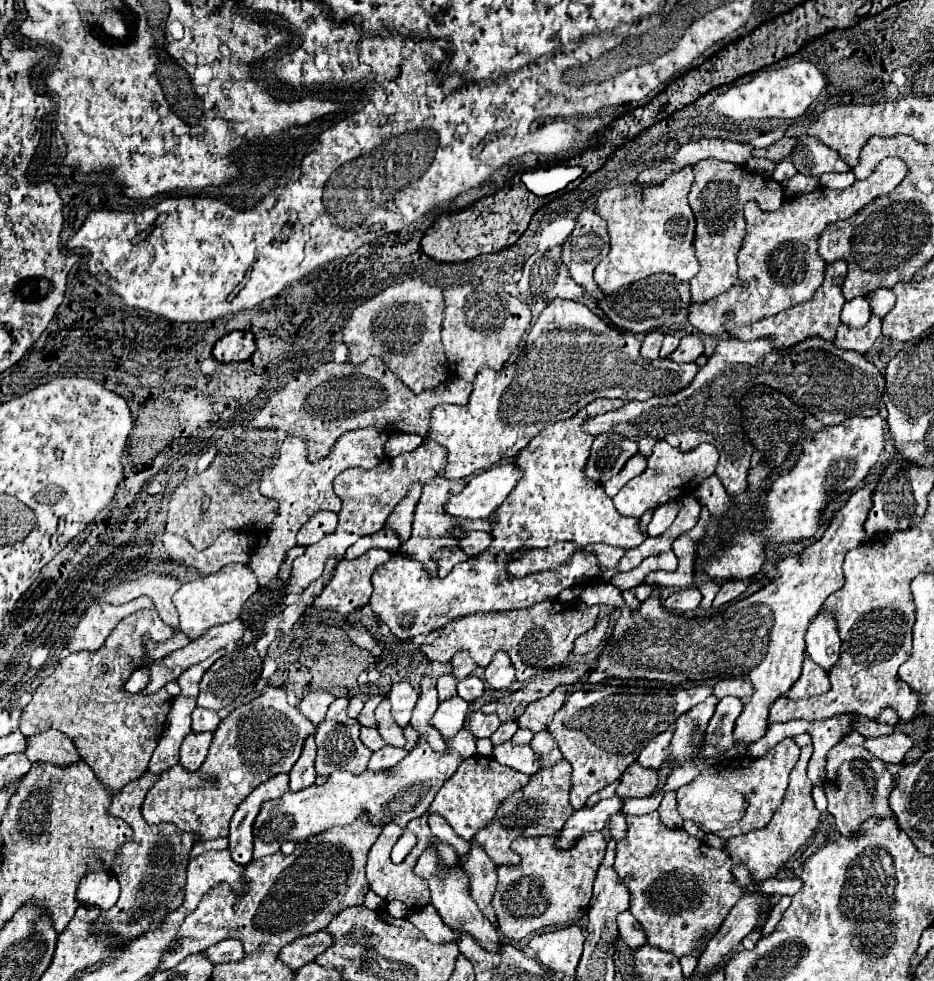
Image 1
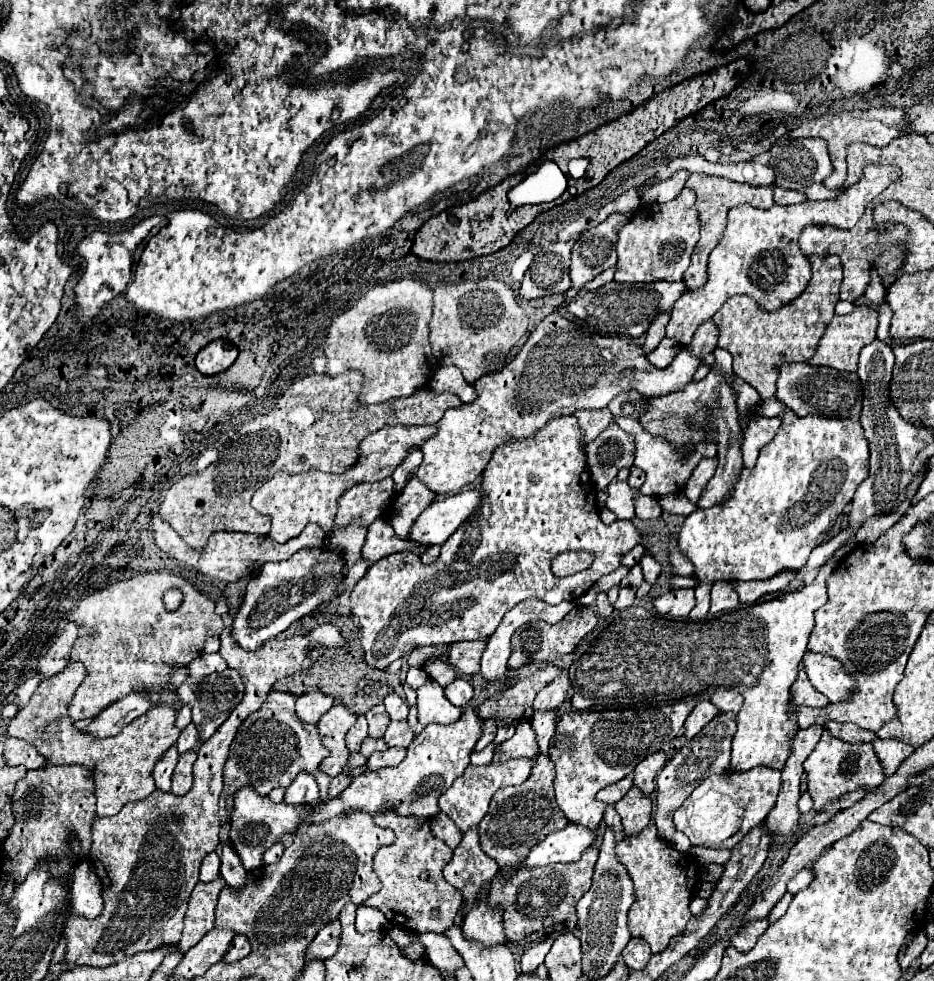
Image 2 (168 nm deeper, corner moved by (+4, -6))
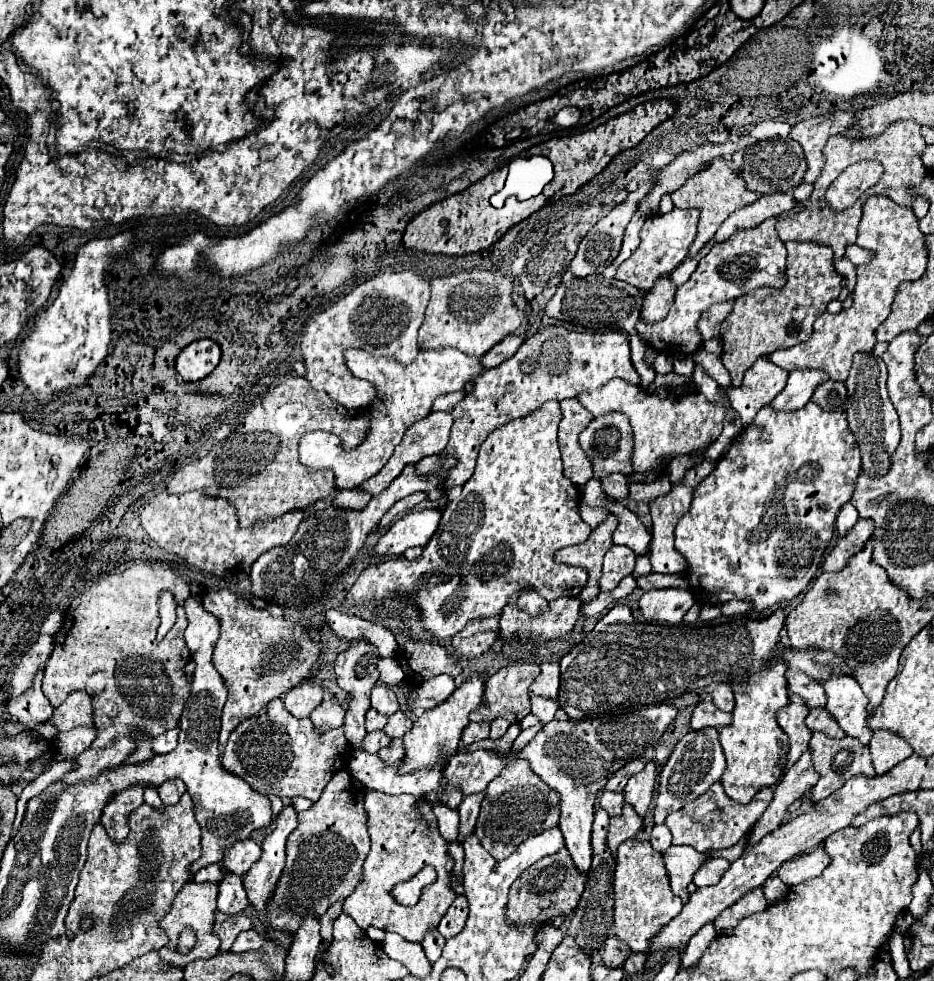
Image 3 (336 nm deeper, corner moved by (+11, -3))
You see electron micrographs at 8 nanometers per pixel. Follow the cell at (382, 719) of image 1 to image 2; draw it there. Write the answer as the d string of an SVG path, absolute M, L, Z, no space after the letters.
M406 720L402 722L390 722L384 740L388 746L398 746L398 748L406 748L412 740L414 740L414 730L408 726Z

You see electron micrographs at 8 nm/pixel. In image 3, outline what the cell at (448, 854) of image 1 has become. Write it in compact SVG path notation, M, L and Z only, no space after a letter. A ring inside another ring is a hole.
M371 789L365 793L365 813L371 835L371 851L363 865L363 881L345 899L343 911L351 915L361 929L375 925L377 929L393 931L407 941L419 943L429 931L439 925L441 917L455 899L455 891L451 887L453 857L447 853L447 841L443 841L443 837L439 835L431 807L427 805L427 801L419 801L419 797L391 797ZM425 865L435 867L437 881L433 885L423 887L417 905L399 905L391 893L393 887L397 883L409 881Z

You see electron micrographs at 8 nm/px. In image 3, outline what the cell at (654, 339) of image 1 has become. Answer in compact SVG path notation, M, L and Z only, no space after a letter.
M661 277L653 289L649 291L649 295L643 301L643 309L641 309L641 319L647 325L659 323L671 309L671 301L675 297L675 285L671 285L669 277Z

